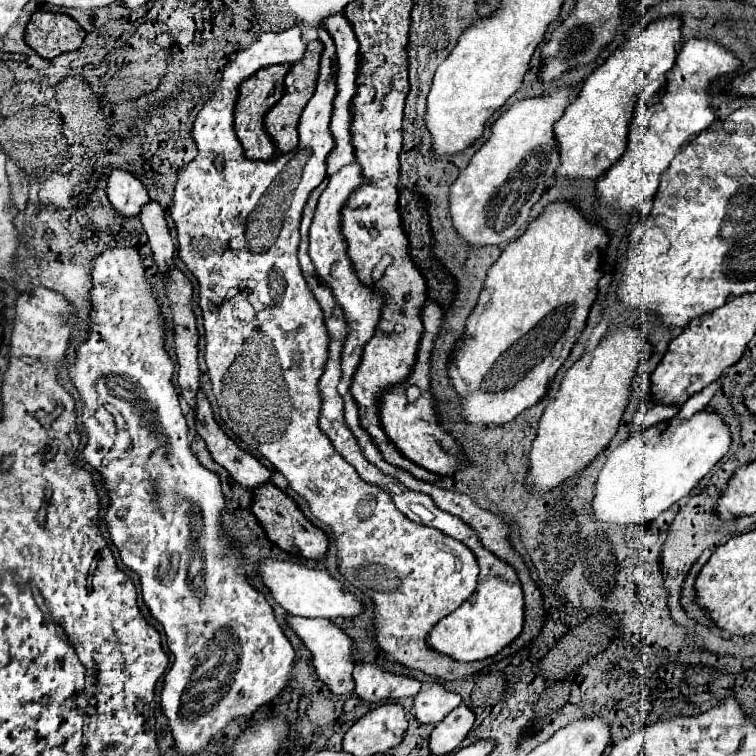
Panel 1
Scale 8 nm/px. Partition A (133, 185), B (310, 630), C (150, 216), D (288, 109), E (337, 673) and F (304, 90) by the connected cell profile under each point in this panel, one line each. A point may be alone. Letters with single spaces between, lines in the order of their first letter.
A
B E
C
D F

